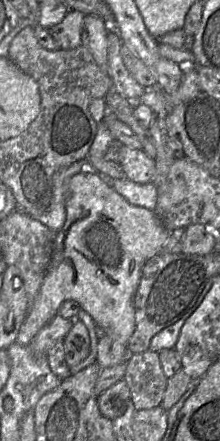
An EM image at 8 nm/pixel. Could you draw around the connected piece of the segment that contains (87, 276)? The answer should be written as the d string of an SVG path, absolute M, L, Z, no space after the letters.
M94 170L81 171L72 176L66 200L66 221L56 235L49 267L40 291L21 325L17 342L29 345L35 335L58 314L61 304L74 300L94 319L103 334L126 346L136 327L134 296L140 283L142 268L147 260L163 250L164 244L171 237L170 233L155 211L130 204Z

